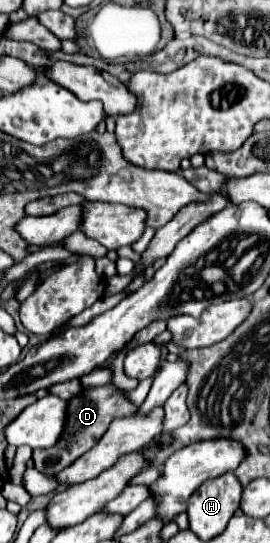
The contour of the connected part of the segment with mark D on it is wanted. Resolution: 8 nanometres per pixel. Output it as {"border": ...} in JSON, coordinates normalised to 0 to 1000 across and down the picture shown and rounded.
{"border":[[[411,705],[374,709],[374,713],[300,713],[300,720],[278,724],[248,738],[248,757],[241,757],[248,779],[241,779],[233,801],[211,812],[211,820],[196,820],[181,827],[130,827],[122,831],[130,864],[174,878],[196,878],[226,864],[241,864],[241,856],[270,853],[285,842],[300,842],[315,831],[330,831],[374,808],[374,801],[396,794],[396,786],[419,772],[485,768],[485,761],[500,761],[500,757],[507,757],[507,746],[470,735],[456,716],[441,716]]]}

